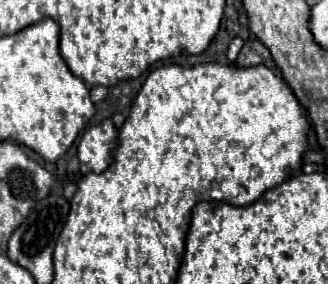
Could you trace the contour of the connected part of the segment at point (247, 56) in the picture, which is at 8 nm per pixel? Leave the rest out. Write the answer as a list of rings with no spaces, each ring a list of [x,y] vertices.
[[[255,38],[247,40],[243,50],[237,56],[237,66],[257,66],[257,64],[265,64],[265,66],[275,66],[269,50]]]

